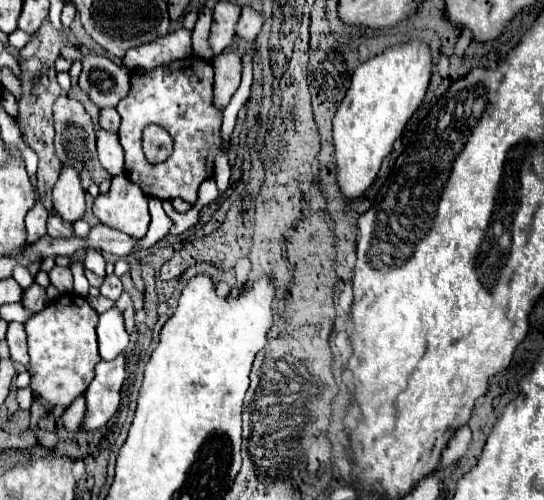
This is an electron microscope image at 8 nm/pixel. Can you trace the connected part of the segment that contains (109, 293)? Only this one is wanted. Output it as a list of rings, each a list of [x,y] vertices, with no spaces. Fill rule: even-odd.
[[[106,275],[104,283],[100,285],[100,293],[112,301],[116,301],[122,295],[122,281],[116,275]]]

